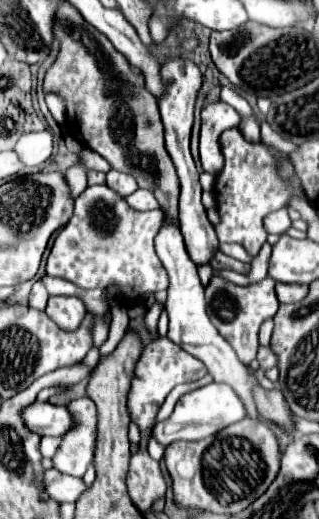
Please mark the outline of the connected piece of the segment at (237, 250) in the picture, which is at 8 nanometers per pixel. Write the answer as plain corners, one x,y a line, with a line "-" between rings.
221,243
221,245
219,245
219,251
225,253
225,255
229,255
229,257
235,257
235,259
239,259
239,261
243,261
243,263
251,263
251,255
249,255
241,245

